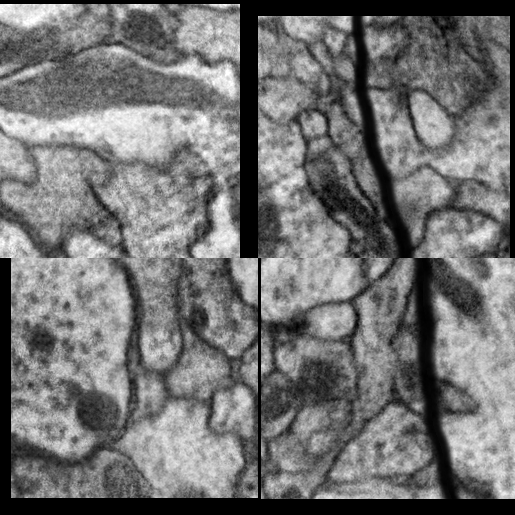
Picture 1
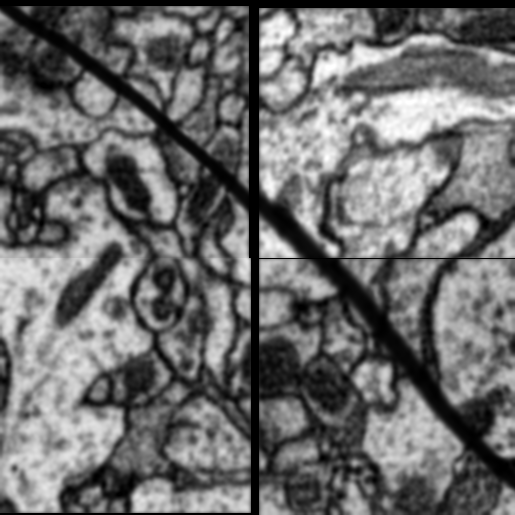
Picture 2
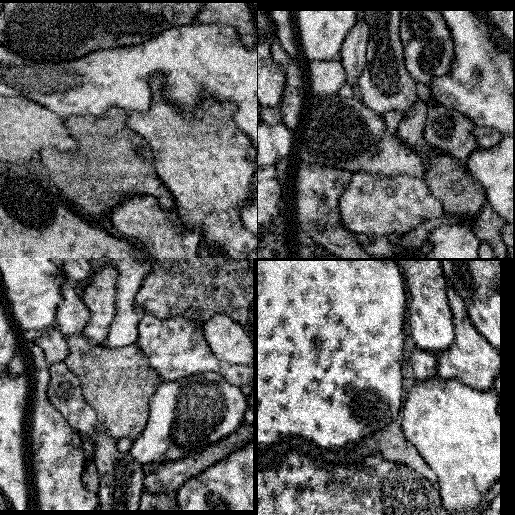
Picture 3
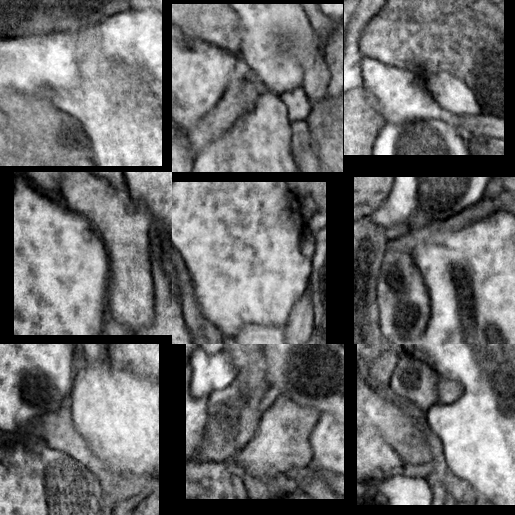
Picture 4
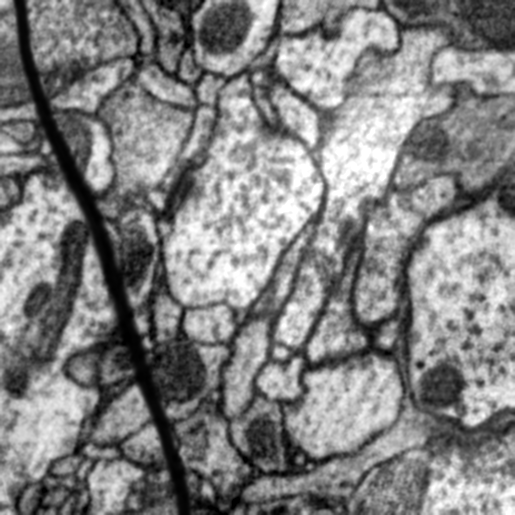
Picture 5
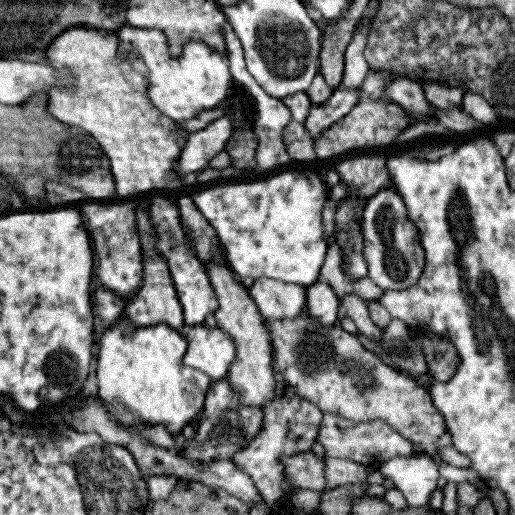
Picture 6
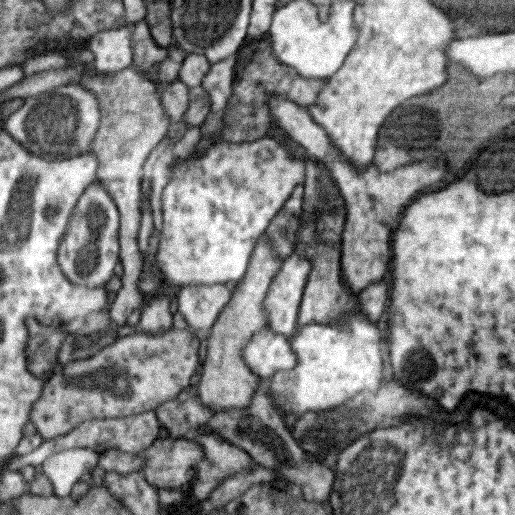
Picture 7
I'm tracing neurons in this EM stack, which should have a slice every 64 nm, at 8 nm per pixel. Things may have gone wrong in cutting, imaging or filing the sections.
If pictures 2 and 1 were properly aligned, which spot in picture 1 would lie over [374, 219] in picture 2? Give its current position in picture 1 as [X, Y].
[159, 222]

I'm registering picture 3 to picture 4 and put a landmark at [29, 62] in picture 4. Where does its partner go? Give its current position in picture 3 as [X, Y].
[96, 82]

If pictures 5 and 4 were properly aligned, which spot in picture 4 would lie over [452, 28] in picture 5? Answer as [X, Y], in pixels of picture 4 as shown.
[53, 22]

